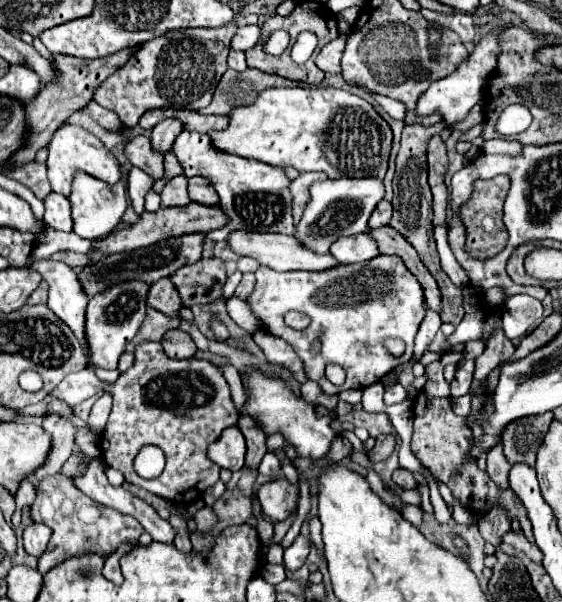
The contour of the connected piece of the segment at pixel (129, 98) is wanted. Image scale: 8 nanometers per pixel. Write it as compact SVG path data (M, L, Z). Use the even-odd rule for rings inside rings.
M224 26L220 30L176 30L162 34L160 38L142 44L140 50L116 74L102 82L96 88L94 100L116 112L124 126L136 126L140 116L154 108L206 108L212 100L216 84L228 68L226 58L234 34L236 26Z

